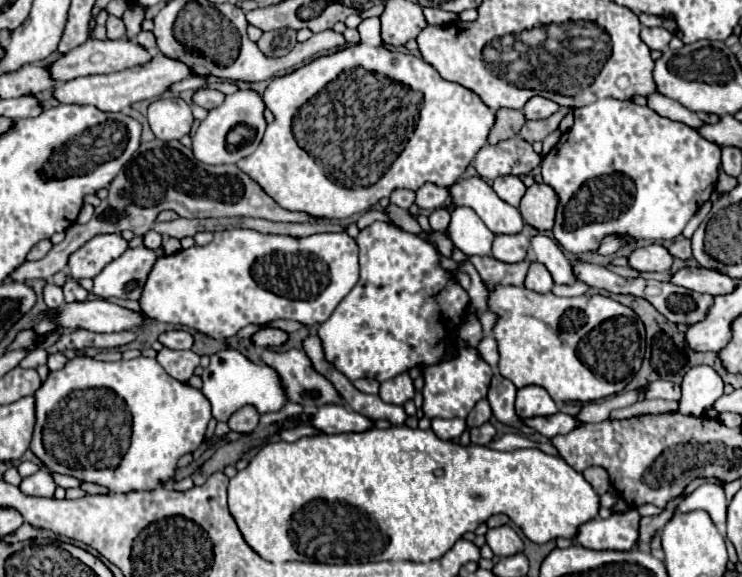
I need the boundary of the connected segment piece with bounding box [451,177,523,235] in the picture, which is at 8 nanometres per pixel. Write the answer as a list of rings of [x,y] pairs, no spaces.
[[[469,177],[451,185],[455,205],[469,205],[495,235],[515,235],[523,229],[521,213],[497,197],[497,193],[481,179]]]

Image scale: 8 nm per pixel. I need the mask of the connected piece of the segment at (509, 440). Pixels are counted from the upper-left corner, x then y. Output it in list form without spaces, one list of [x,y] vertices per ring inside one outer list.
[[[509,433],[509,435],[503,435],[503,437],[497,439],[497,441],[491,441],[491,443],[486,446],[499,449],[499,451],[513,451],[515,447],[517,447],[517,449],[535,447],[535,441],[531,441],[531,439],[527,439],[527,437],[521,437],[521,435],[515,435],[515,433]]]

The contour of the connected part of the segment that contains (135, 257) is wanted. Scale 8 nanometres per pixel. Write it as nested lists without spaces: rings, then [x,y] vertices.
[[[139,245],[135,249],[127,249],[121,257],[113,259],[93,281],[93,293],[103,299],[133,299],[137,301],[143,293],[143,285],[147,275],[151,273],[155,261],[163,257],[163,247],[147,249]]]

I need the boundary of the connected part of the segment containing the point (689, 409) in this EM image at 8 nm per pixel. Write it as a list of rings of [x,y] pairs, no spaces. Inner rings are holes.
[[[701,365],[685,373],[681,389],[683,397],[679,401],[679,413],[701,417],[703,411],[723,395],[723,381],[715,369]]]

